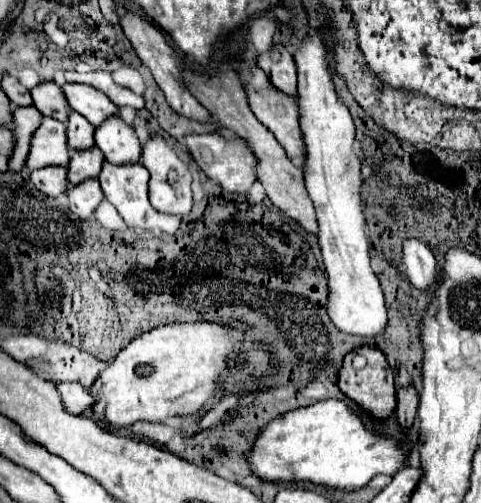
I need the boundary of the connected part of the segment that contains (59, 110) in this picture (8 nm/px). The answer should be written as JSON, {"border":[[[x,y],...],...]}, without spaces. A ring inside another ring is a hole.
{"border":[[[53,81],[39,83],[31,89],[31,97],[33,97],[33,105],[41,111],[41,115],[67,123],[67,115],[69,115],[67,99],[63,99],[63,91],[59,85],[55,85]]]}

